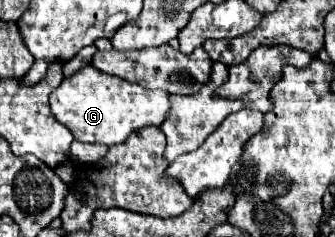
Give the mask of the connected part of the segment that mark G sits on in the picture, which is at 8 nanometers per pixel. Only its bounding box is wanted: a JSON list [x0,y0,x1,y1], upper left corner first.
[49,64,169,146]

